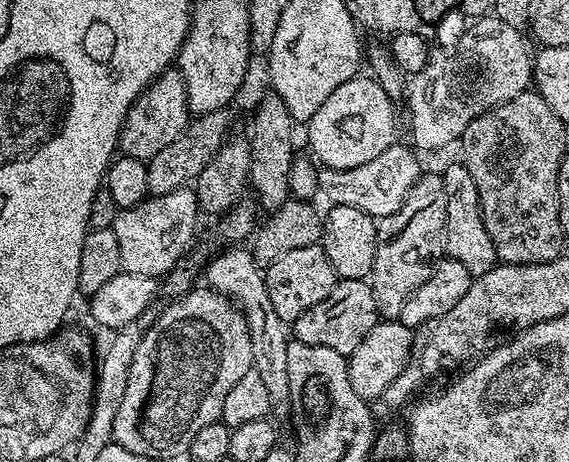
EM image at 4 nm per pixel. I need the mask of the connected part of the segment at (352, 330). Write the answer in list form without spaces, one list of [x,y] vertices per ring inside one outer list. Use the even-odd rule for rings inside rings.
[[[339,279],[336,280],[333,291],[329,291],[321,303],[309,307],[309,311],[305,311],[305,315],[293,323],[293,337],[294,340],[309,343],[313,347],[329,347],[329,351],[350,355],[357,343],[361,343],[361,339],[365,339],[365,335],[369,335],[369,331],[373,331],[380,320],[377,299],[368,282]]]

